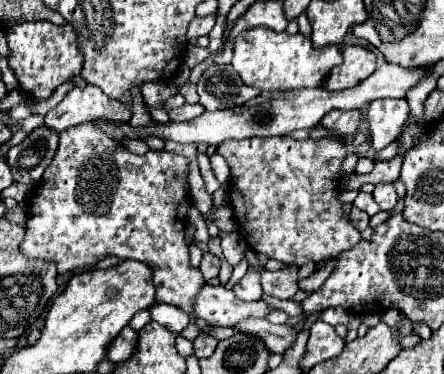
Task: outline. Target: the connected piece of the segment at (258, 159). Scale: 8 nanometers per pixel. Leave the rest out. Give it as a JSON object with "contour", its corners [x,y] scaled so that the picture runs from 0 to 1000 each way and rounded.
{"contour":[[[601,366],[601,372],[547,372],[547,377],[529,377],[529,382],[502,382],[498,398],[489,398],[493,414],[502,414],[520,447],[520,516],[516,516],[516,532],[520,532],[520,548],[525,548],[525,564],[529,564],[529,580],[534,580],[534,596],[538,596],[538,612],[547,618],[547,644],[561,655],[561,660],[579,660],[579,676],[592,676],[601,682],[606,693],[628,693],[633,703],[646,703],[646,709],[687,709],[691,698],[727,698],[736,687],[759,687],[768,671],[777,666],[791,666],[800,660],[809,644],[813,644],[813,623],[791,602],[786,580],[773,575],[773,548],[764,543],[759,521],[764,521],[764,452],[768,452],[768,436],[777,425],[777,393],[764,372],[723,372],[723,377],[705,377],[700,382],[700,398],[673,398],[673,377],[655,372],[655,366]]]}

